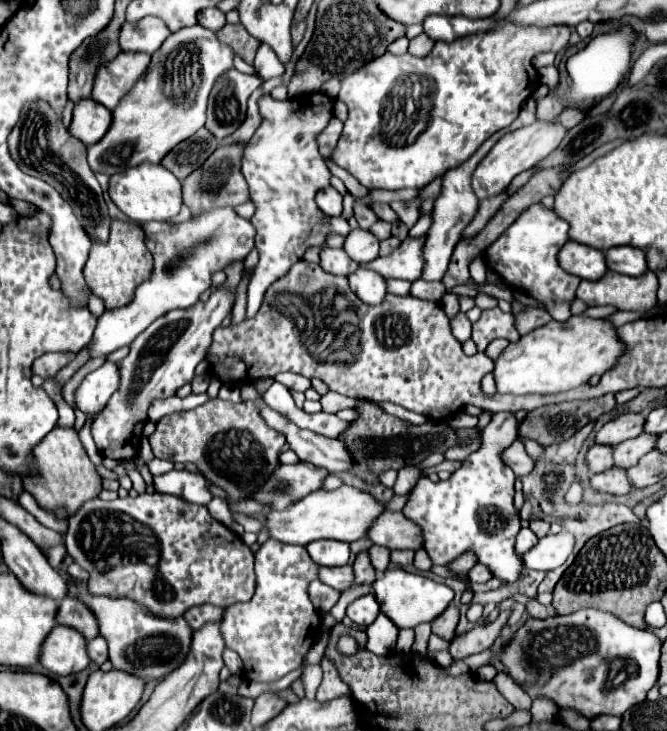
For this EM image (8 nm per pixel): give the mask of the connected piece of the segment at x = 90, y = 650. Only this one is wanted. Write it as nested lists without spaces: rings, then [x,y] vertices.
[[[101,636],[89,640],[87,642],[87,656],[89,656],[91,662],[101,666],[107,660],[107,642]]]

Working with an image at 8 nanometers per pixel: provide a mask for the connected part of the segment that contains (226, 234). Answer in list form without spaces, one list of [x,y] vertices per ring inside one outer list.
[[[233,208],[209,210],[203,212],[199,218],[175,226],[167,222],[147,222],[143,224],[143,232],[147,236],[147,250],[155,260],[153,274],[137,288],[135,300],[131,304],[109,310],[99,318],[93,334],[91,358],[107,356],[117,348],[129,346],[137,334],[141,334],[153,320],[157,320],[165,312],[193,306],[199,300],[201,292],[211,288],[211,274],[217,270],[225,270],[237,260],[245,260],[255,242],[255,228],[249,220],[237,216]]]

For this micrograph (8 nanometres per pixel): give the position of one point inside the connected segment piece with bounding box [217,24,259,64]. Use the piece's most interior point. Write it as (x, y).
(242, 42)

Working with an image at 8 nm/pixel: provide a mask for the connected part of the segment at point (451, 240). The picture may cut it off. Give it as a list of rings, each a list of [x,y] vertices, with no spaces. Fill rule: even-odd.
[[[529,98],[523,103],[521,112],[517,116],[517,120],[507,128],[507,130],[501,130],[497,134],[493,134],[491,138],[487,138],[479,152],[475,152],[465,164],[449,170],[445,176],[443,176],[443,192],[437,196],[435,200],[435,208],[433,208],[433,226],[429,228],[427,232],[427,242],[425,242],[425,270],[423,270],[423,280],[441,280],[447,266],[449,266],[449,260],[451,260],[451,252],[455,248],[455,244],[459,242],[461,238],[461,230],[471,222],[471,218],[475,216],[477,212],[477,200],[475,200],[475,192],[471,188],[471,172],[475,172],[479,160],[483,160],[483,156],[487,156],[487,152],[493,148],[493,144],[497,142],[499,136],[503,136],[505,132],[513,132],[517,128],[523,128],[527,124],[533,122],[533,116],[535,116],[537,103],[533,98]]]

